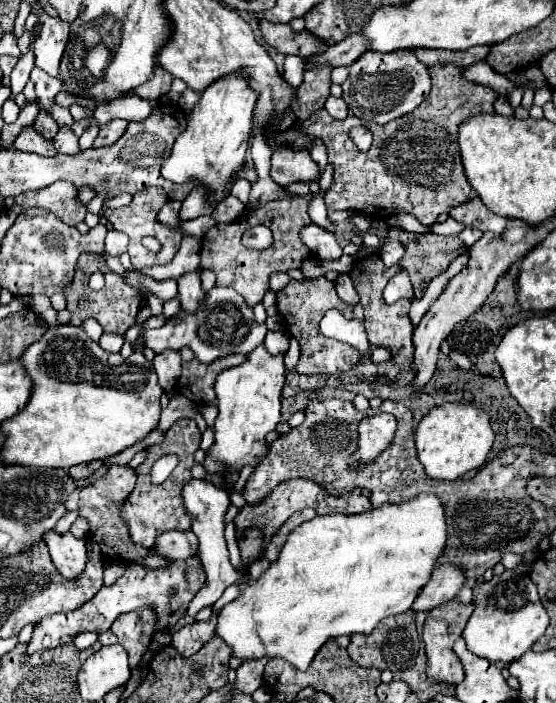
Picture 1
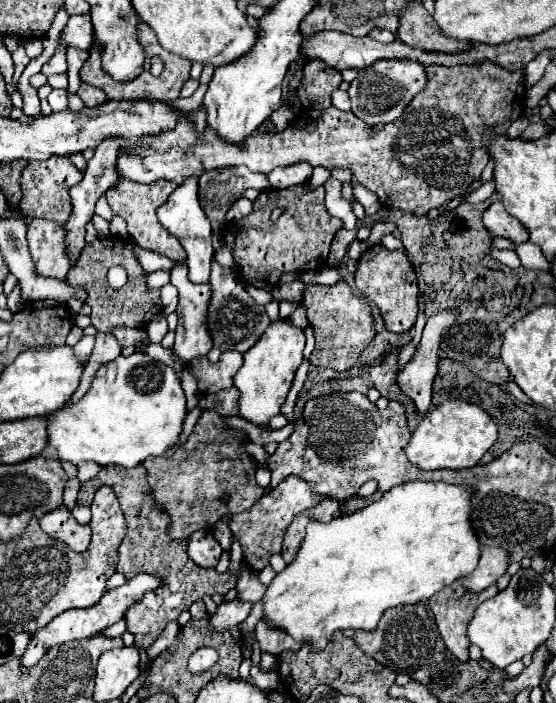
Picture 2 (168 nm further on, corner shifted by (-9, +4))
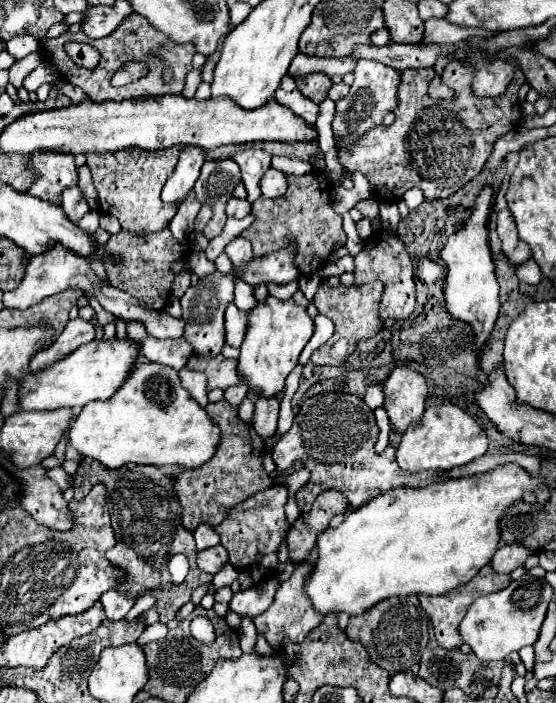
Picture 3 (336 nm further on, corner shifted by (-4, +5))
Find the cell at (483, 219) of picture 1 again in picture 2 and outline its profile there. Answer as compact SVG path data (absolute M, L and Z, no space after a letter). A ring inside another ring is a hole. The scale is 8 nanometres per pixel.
M493 202L487 208L487 212L483 214L483 224L493 236L507 238L513 244L523 244L529 240L529 234L525 232L525 228L521 228L521 222L517 222L511 214L507 214L501 202Z

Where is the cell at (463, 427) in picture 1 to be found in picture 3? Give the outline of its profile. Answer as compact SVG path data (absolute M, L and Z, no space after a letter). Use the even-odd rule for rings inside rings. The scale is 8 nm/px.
M434 405L426 407L422 419L404 431L402 441L396 449L396 461L404 471L422 471L422 469L448 471L482 457L486 449L488 449L486 431L474 417L470 417L458 405Z

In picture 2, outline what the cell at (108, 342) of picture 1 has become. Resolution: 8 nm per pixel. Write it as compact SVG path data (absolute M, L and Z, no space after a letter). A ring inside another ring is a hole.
M90 325L85 328L85 335L95 336L95 348L93 348L93 352L89 356L89 364L85 368L81 390L77 390L75 396L73 396L73 400L71 400L73 404L79 402L89 392L91 382L93 382L99 366L105 366L107 362L115 360L121 354L121 346L119 346L119 342L111 334L103 334L103 332L95 330L94 326Z

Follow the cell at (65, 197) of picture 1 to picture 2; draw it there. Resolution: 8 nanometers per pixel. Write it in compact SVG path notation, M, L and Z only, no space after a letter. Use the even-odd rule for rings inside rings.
M51 156L49 160L43 160L43 162L29 162L21 176L23 198L21 198L19 206L25 212L25 216L29 216L29 218L47 218L47 220L65 224L65 220L69 218L69 212L71 212L69 188L79 184L81 178L83 178L83 174L75 168L75 164L63 156Z

